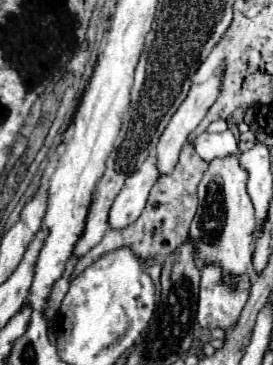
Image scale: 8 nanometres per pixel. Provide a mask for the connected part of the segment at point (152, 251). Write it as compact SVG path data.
M188 140L180 152L180 160L176 164L176 168L170 172L170 174L164 174L158 178L158 182L154 184L150 196L148 196L148 202L140 214L140 218L126 226L126 228L120 228L120 230L114 230L110 228L104 238L88 252L80 258L80 262L76 264L74 268L74 276L78 276L88 264L92 264L92 260L96 260L96 256L102 256L104 252L110 252L112 248L120 248L124 244L128 244L130 248L136 248L136 252L142 256L142 258L154 258L154 256L160 256L160 258L166 258L168 254L172 254L186 238L188 238L188 230L190 230L190 222L196 214L196 206L198 206L198 198L196 198L196 186L198 182L202 180L204 172L208 168L208 162L202 160L194 148L194 144Z

